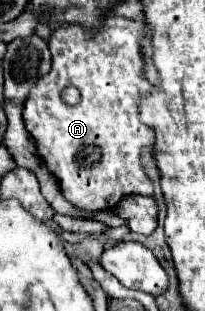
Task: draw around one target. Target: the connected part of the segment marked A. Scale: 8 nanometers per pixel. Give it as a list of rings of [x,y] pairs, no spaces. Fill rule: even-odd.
[[[107,16],[93,36],[89,36],[87,30],[77,24],[59,26],[49,40],[49,50],[53,56],[51,70],[31,88],[23,106],[25,126],[37,144],[39,156],[59,180],[65,200],[87,212],[111,210],[123,196],[129,194],[153,194],[153,182],[141,164],[141,150],[155,146],[153,128],[139,120],[141,96],[149,94],[153,88],[153,84],[145,78],[145,62],[141,54],[145,26],[147,24],[143,20],[127,20],[119,16]],[[69,84],[81,92],[81,102],[77,106],[67,106],[61,102],[61,90]]]

